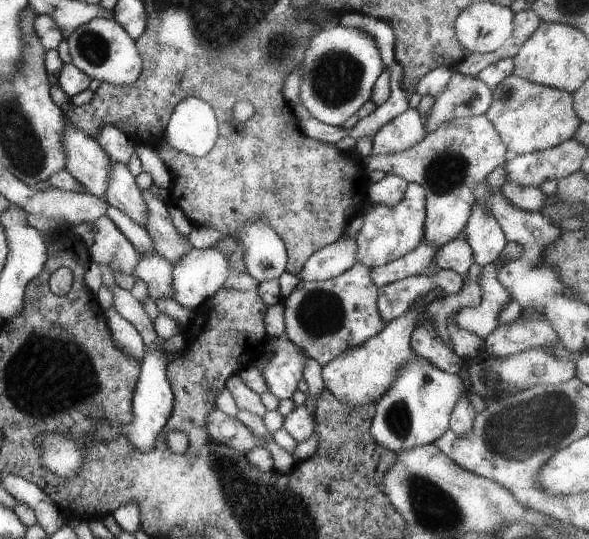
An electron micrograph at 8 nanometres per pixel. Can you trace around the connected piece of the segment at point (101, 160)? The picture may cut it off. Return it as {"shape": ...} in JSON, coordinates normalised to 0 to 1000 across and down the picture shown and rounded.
{"shape":[[[109,219],[105,236],[105,276],[112,280],[112,314],[132,340],[139,340],[144,356],[180,373],[180,336],[183,336],[185,288],[170,267],[146,247],[136,247]]]}

